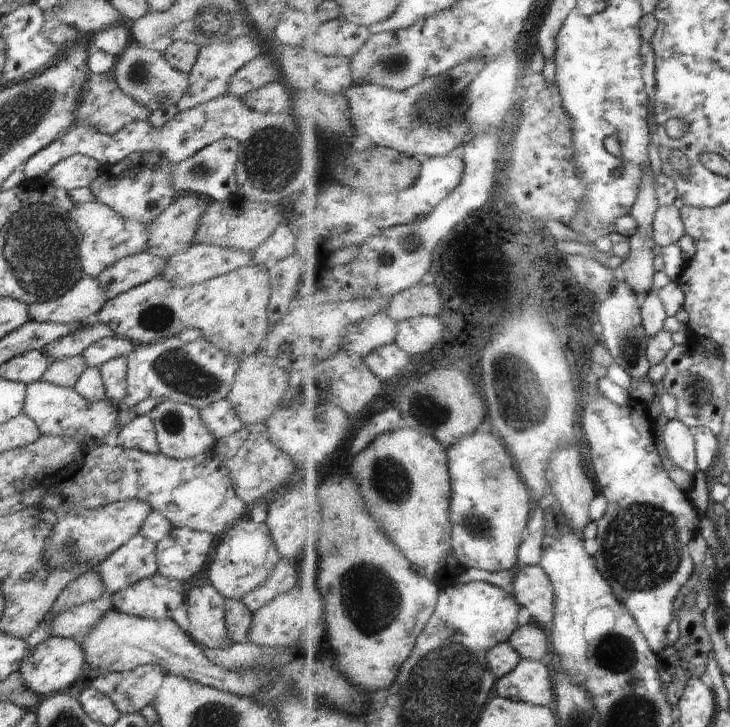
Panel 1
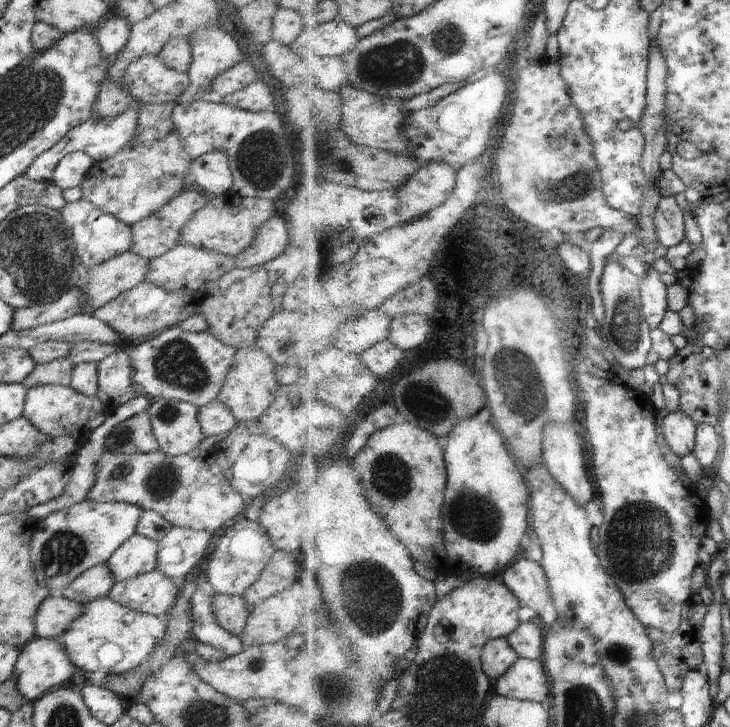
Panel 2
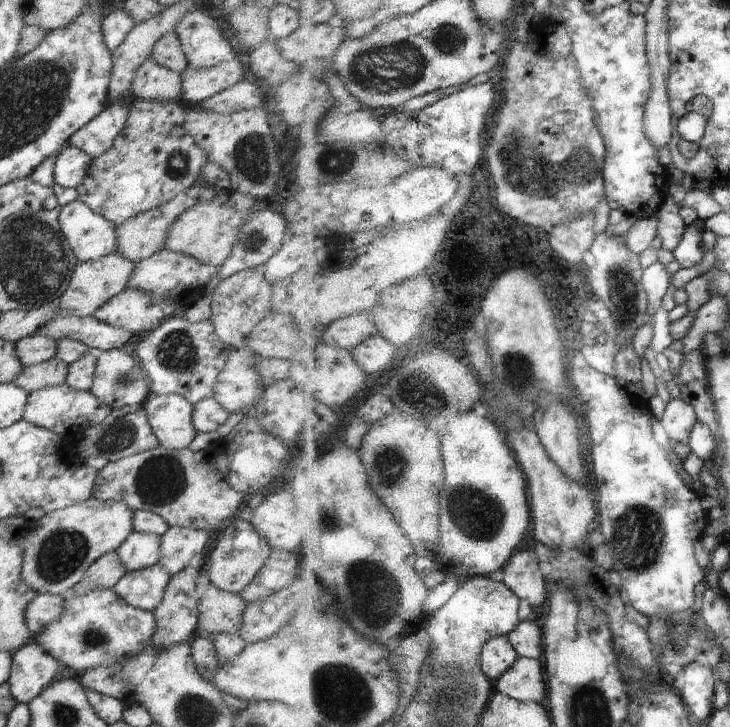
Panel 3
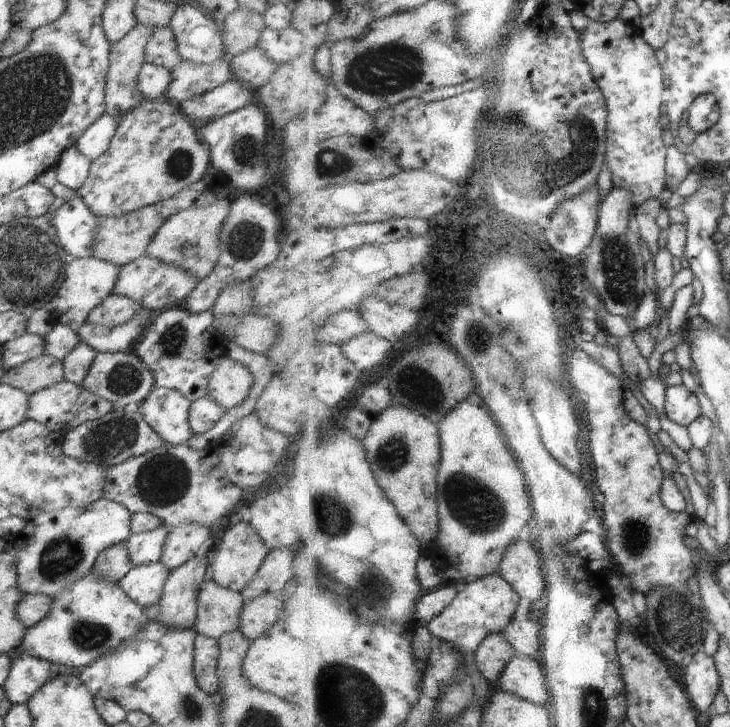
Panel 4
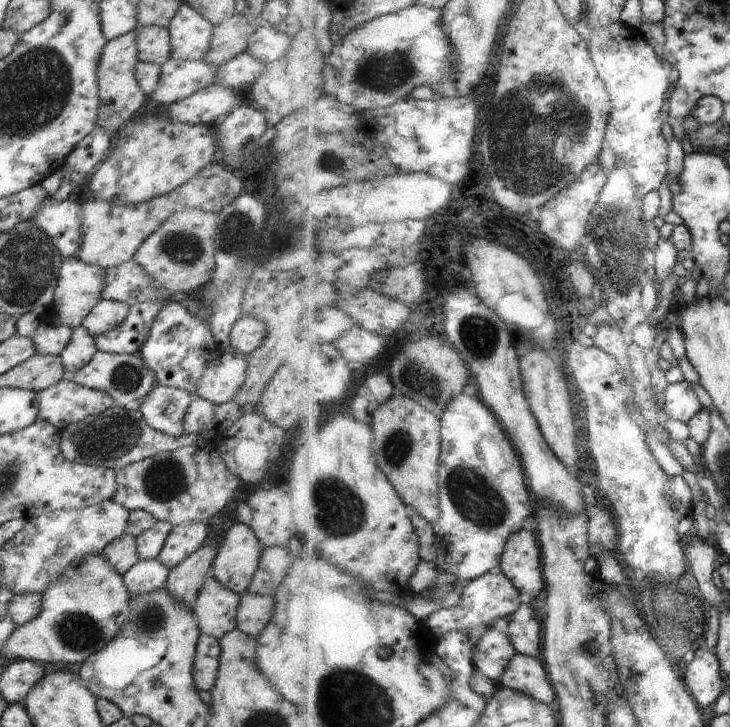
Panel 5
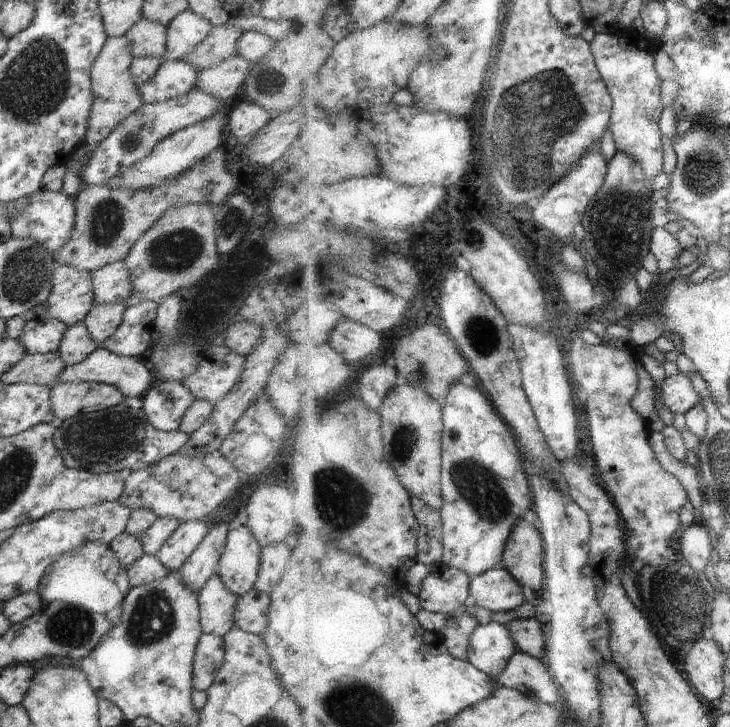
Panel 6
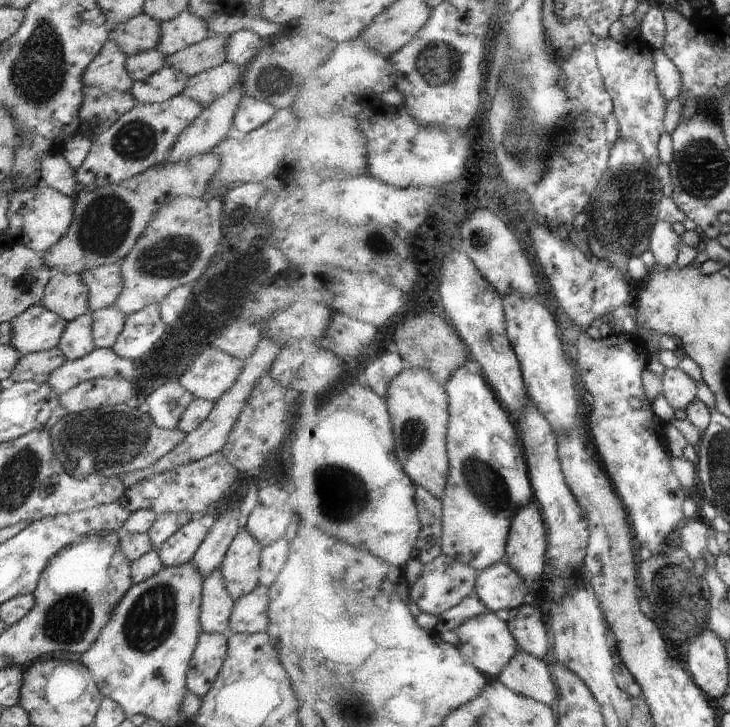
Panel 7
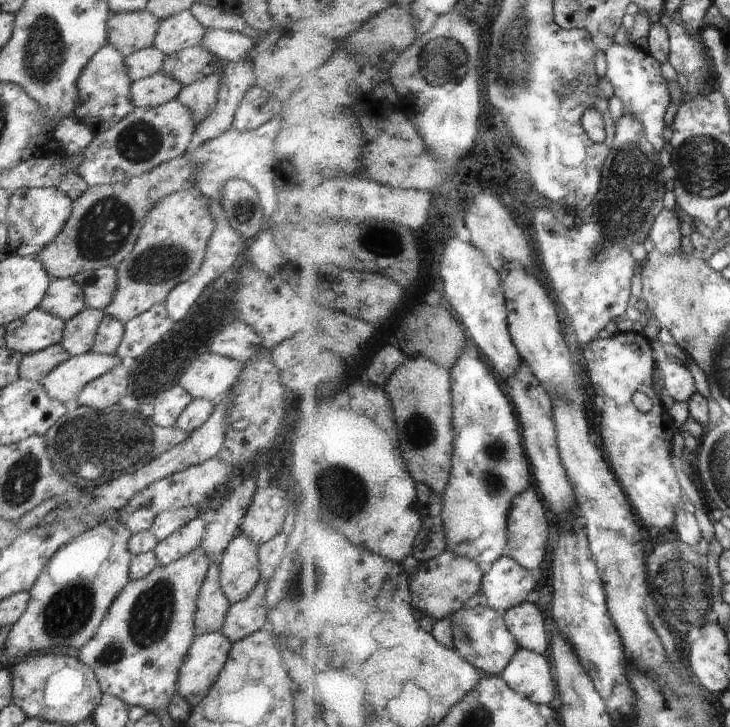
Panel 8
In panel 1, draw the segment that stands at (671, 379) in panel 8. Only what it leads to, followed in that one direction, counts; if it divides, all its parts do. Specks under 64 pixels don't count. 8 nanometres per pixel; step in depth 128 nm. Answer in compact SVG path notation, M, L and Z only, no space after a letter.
M676 418L662 430L662 438L669 458L676 466L684 469L690 475L698 474L696 431L682 420Z

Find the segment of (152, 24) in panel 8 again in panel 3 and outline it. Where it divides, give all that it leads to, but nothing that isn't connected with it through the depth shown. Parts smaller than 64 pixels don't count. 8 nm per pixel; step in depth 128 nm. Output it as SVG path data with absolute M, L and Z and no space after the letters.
M174 31L164 34L154 44L150 58L156 64L161 64L164 68L169 68L174 72L184 72L189 66L189 62L186 60L186 56L184 56L180 39Z

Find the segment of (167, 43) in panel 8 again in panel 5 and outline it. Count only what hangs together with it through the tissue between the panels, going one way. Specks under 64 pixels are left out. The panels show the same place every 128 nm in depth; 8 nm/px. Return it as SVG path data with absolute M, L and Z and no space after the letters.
M182 4L167 30L172 46L171 58L202 61L210 49L214 25L188 4Z

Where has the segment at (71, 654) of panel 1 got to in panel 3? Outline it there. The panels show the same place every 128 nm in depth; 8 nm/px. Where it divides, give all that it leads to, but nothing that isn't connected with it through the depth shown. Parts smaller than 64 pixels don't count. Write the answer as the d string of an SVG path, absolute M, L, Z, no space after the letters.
M33 640L13 652L8 684L17 703L29 703L58 674L61 662L42 650Z

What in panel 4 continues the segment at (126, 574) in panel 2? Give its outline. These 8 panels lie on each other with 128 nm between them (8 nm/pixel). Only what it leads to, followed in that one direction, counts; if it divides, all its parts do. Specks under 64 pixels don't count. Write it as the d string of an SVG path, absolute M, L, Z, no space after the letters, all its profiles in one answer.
M163 525L148 532L131 533L125 542L133 566L158 562L169 530Z

